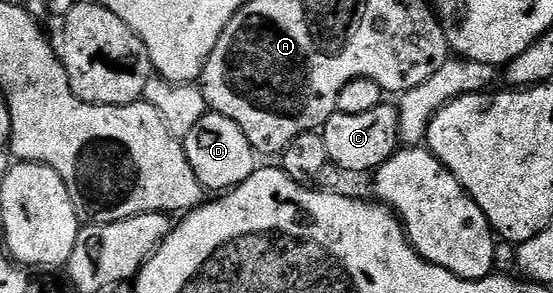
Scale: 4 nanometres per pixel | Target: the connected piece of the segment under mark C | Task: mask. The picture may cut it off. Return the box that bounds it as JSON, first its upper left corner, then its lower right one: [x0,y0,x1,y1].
[322,103,400,173]

